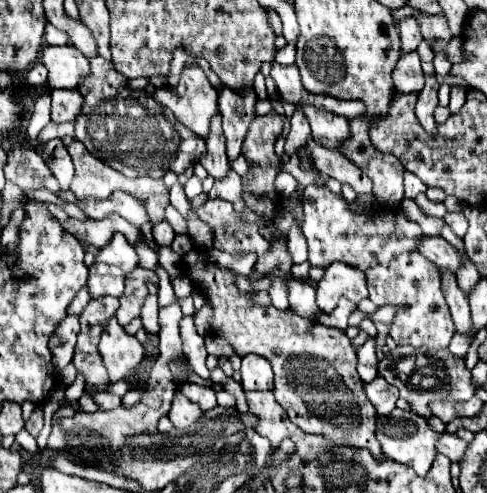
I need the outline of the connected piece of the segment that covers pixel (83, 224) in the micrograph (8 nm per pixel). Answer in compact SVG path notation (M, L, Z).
M107 216L105 220L99 220L99 222L69 218L69 222L65 222L63 228L97 248L103 248L107 244L107 240L111 240L113 234L117 234L117 232L121 232L129 240L129 244L133 244L133 246L139 246L141 242L147 244L147 238L141 232L141 228L135 228L133 224L123 220L121 216Z

